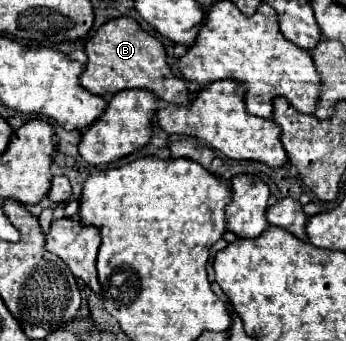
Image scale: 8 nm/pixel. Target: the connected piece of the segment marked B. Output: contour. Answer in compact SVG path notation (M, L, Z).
M120 17L104 23L88 41L86 55L88 63L80 77L80 85L94 95L108 97L106 93L120 93L124 89L148 89L168 103L190 105L190 91L184 79L178 79L166 63L164 43L156 35L144 31L134 19Z

